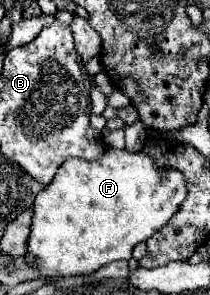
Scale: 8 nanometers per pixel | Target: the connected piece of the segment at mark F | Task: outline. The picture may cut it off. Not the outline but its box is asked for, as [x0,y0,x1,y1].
[26,148,186,278]

